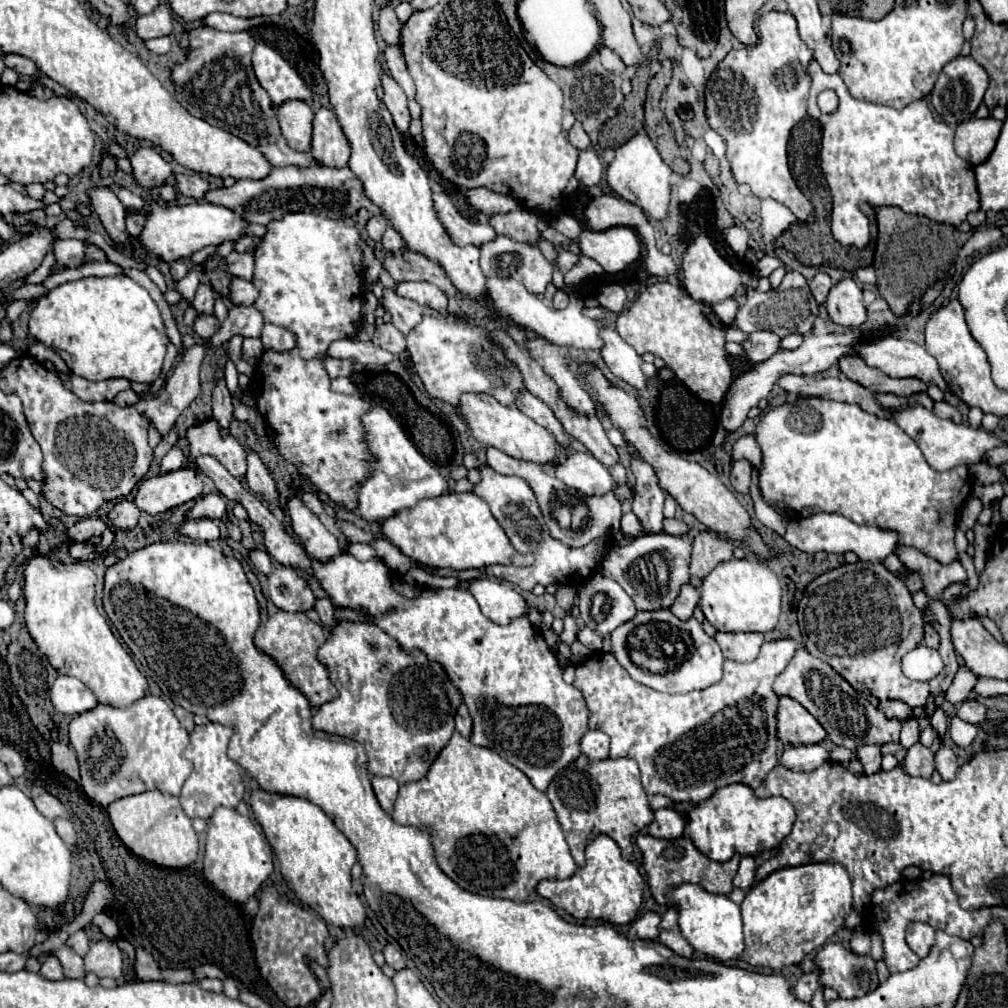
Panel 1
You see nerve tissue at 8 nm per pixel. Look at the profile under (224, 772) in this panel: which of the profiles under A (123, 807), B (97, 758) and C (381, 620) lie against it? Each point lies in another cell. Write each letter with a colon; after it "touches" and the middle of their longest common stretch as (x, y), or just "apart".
A: touches (183, 809)
B: touches (190, 761)
C: apart

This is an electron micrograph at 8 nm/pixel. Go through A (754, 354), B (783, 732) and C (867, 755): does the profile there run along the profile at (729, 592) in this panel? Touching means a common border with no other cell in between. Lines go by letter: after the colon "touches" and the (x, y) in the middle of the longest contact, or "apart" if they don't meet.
A: apart
B: apart
C: apart

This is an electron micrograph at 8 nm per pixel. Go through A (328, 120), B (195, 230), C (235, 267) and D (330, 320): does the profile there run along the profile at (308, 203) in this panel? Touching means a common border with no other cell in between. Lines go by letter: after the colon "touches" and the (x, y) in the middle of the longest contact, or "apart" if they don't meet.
A: touches (332, 166)
B: touches (226, 207)
C: apart
D: touches (313, 212)

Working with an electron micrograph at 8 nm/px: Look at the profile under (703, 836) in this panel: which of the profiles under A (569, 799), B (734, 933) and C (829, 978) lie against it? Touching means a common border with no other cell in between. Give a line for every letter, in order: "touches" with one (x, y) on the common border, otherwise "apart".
A: touches (649, 805)
B: apart
C: apart

